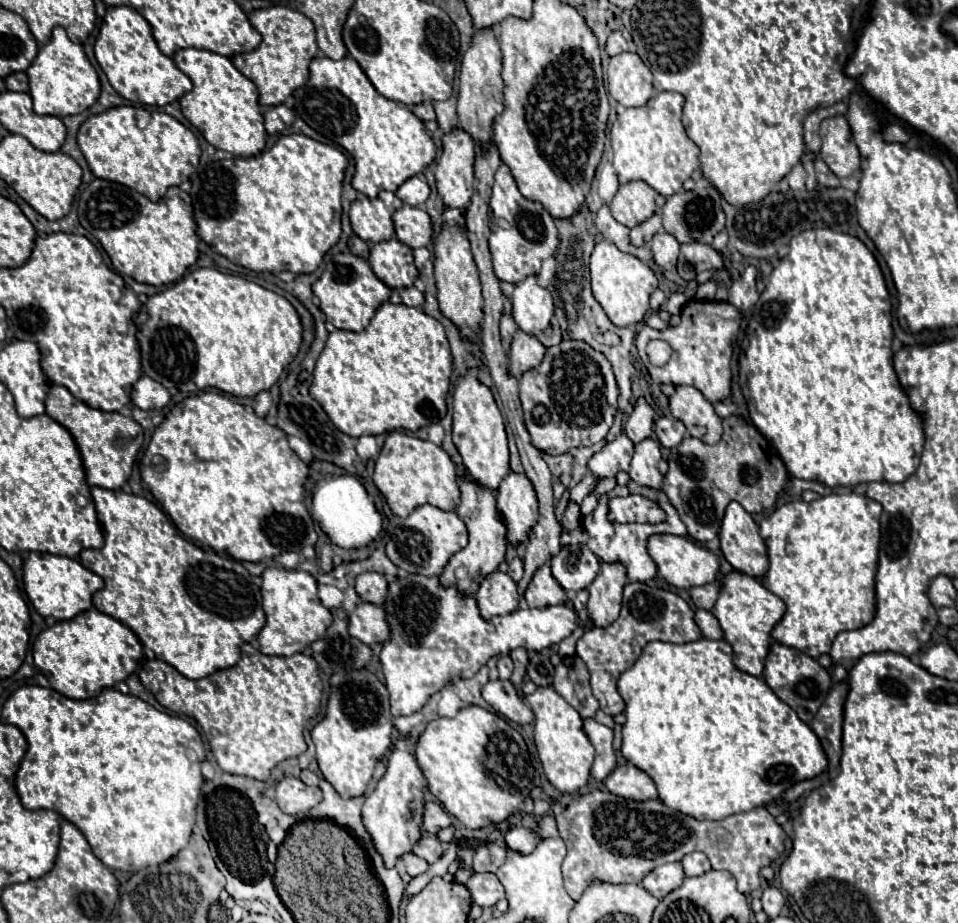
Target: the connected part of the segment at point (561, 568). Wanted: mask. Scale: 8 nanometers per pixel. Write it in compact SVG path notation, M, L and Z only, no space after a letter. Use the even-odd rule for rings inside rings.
M563 545L551 559L551 571L565 591L579 591L591 585L599 571L599 559L587 545Z

